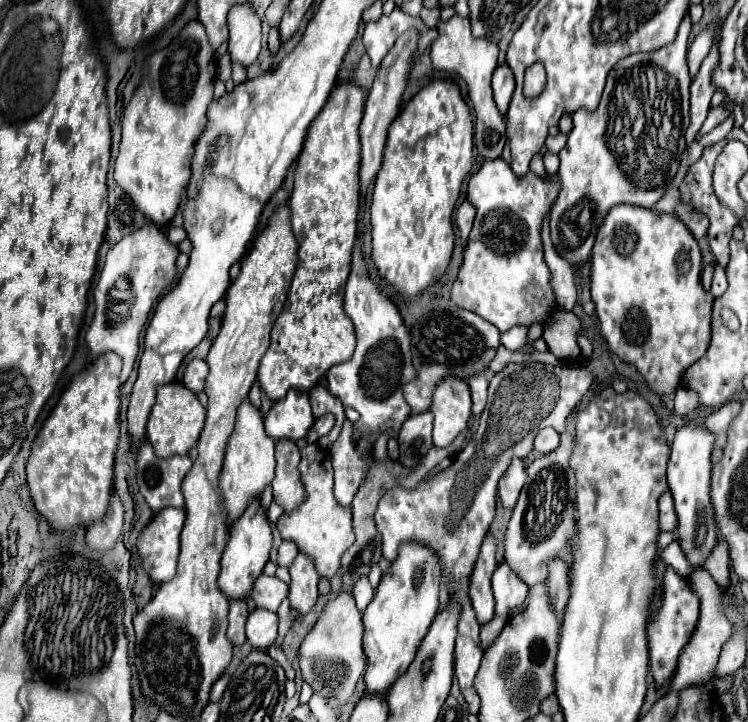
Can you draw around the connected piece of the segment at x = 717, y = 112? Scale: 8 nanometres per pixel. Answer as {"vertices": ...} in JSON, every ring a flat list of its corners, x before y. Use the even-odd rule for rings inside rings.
{"vertices":[[720,106,720,108,712,108,710,114,708,114,708,118,706,118,706,122,704,122,704,126,702,126,702,130,700,130,700,134,698,134,698,138,700,138,702,134,710,132,712,128,716,128,718,124,722,124,726,118,728,118,728,110,726,110,724,106]]}

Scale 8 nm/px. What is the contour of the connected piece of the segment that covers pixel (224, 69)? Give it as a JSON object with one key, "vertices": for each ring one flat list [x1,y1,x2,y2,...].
{"vertices":[[226,54,218,58,218,78,226,82,230,76,232,76,232,62,230,62,230,56]]}

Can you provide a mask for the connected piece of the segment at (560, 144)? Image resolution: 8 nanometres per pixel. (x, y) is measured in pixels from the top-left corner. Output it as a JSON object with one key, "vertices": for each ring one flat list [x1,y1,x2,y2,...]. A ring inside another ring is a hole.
{"vertices":[[558,132,556,136,548,136,546,138,546,150,560,152,566,146,566,140,568,140,568,134,562,134,562,132]]}

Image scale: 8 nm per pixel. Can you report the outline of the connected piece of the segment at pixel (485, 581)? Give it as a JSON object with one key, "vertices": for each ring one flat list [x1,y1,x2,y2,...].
{"vertices":[[486,534,478,560,474,564,474,572,470,576,470,598,480,624,486,624,488,620,494,618,494,596,490,586,492,572,496,570,494,554,496,554,496,540,492,534]]}

